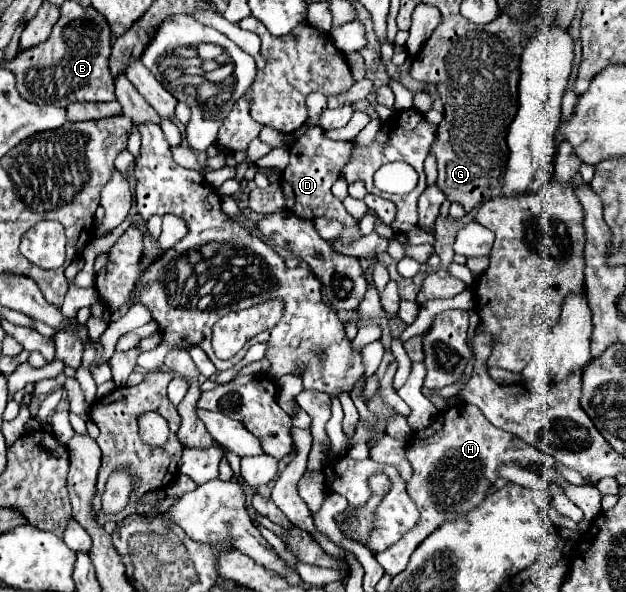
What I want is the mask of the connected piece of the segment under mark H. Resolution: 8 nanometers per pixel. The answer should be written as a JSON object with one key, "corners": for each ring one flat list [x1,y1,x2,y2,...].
{"corners":[[456,404,444,412,438,412,426,430,412,434,406,446,406,458,414,468,414,476,406,488,410,500,420,512,420,520,396,544,376,554,376,560,390,576,396,576,406,568,412,552,422,544,422,540,440,528,440,524,466,516,476,506,480,506,492,492,494,482,500,478,498,470,502,466,514,464,540,474,544,470,554,470,556,464,552,456,490,424,480,408,472,404]]}

